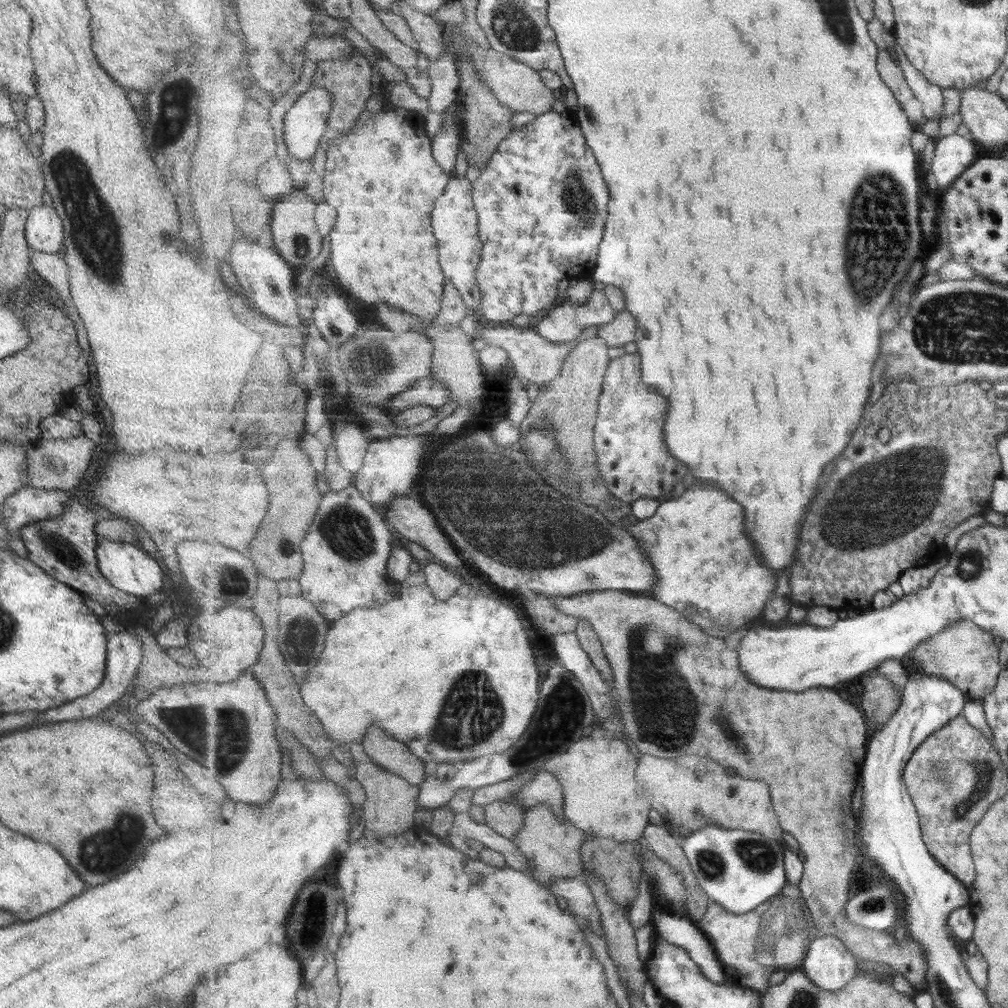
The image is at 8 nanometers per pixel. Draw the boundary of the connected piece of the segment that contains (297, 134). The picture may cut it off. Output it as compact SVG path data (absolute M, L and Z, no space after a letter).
M309 88L301 94L286 112L283 123L283 141L289 152L289 159L305 162L315 156L322 139L330 134L328 118L333 110L334 98L329 89Z

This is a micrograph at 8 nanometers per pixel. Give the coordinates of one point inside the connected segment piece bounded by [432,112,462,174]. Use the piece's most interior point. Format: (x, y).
(446, 144)

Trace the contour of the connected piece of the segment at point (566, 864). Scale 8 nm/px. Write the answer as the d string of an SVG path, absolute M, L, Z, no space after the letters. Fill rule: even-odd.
M541 803L525 814L524 827L516 833L512 840L518 849L530 860L534 870L533 878L543 886L552 885L559 879L582 877L584 868L581 860L581 847L588 834L577 828L566 817L559 819L551 812L552 806Z

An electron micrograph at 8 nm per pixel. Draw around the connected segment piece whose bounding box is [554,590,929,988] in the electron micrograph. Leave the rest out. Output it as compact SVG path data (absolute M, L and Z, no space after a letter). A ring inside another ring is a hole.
M600 590L588 591L579 593L569 597L554 597L554 606L558 608L563 614L570 614L578 619L586 618L599 635L604 651L608 655L608 659L612 664L612 671L615 678L615 689L617 699L619 699L619 710L624 720L624 726L629 740L631 740L641 754L653 755L659 758L674 759L683 755L701 755L702 757L709 757L727 767L734 774L741 775L743 778L757 779L766 782L770 786L773 796L774 810L780 819L781 826L784 831L791 834L805 852L805 867L802 881L799 884L802 893L805 895L806 905L809 910L813 911L813 920L817 923L819 935L836 936L840 938L853 953L857 960L883 962L891 965L895 972L899 972L908 982L913 986L921 986L926 982L926 976L929 970L928 956L923 952L923 948L919 943L909 942L908 948L897 942L893 935L890 936L889 931L868 930L864 926L857 925L849 922L848 914L846 913L846 906L848 906L849 878L857 866L857 856L859 856L859 848L861 840L859 840L860 824L857 824L853 806L851 806L851 798L853 792L857 788L857 778L861 778L864 771L864 762L866 754L868 753L868 746L865 742L867 738L867 728L869 721L863 714L863 711L850 704L848 701L843 700L837 692L826 687L814 687L801 693L789 692L787 690L773 690L755 685L749 677L742 670L739 653L737 650L729 650L725 645L725 639L717 636L707 634L698 624L691 622L685 618L676 608L663 604L655 597L638 597L627 594L624 590Z

